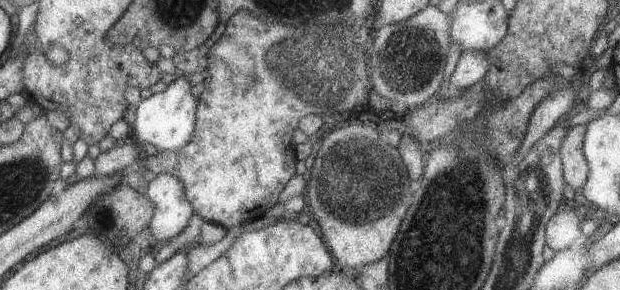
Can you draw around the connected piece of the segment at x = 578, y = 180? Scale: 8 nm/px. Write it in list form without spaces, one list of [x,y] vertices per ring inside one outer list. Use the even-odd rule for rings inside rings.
[[[586,123],[568,128],[559,152],[564,182],[576,190],[584,188],[588,174],[588,166],[583,154],[586,128]]]

